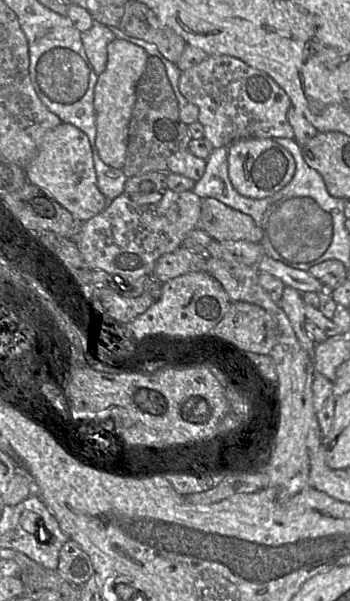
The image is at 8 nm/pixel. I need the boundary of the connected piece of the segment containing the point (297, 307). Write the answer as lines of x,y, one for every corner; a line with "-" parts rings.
286,286
278,305
289,318
289,321
302,347
309,352
312,352
317,343
311,341
304,330
304,325
307,319
305,310
306,304
303,301
302,293
295,288

